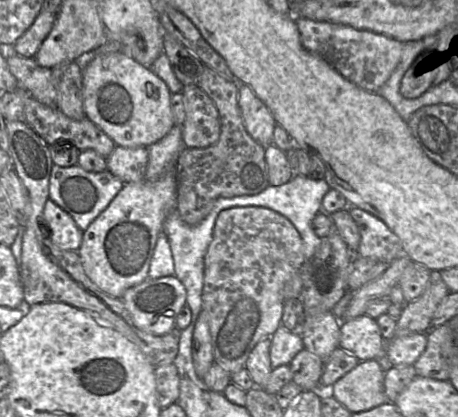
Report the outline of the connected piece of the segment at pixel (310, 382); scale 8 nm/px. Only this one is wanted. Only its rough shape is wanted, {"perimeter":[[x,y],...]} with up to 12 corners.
{"perimeter":[[302,349],[289,363],[303,391],[322,390],[325,361]]}

